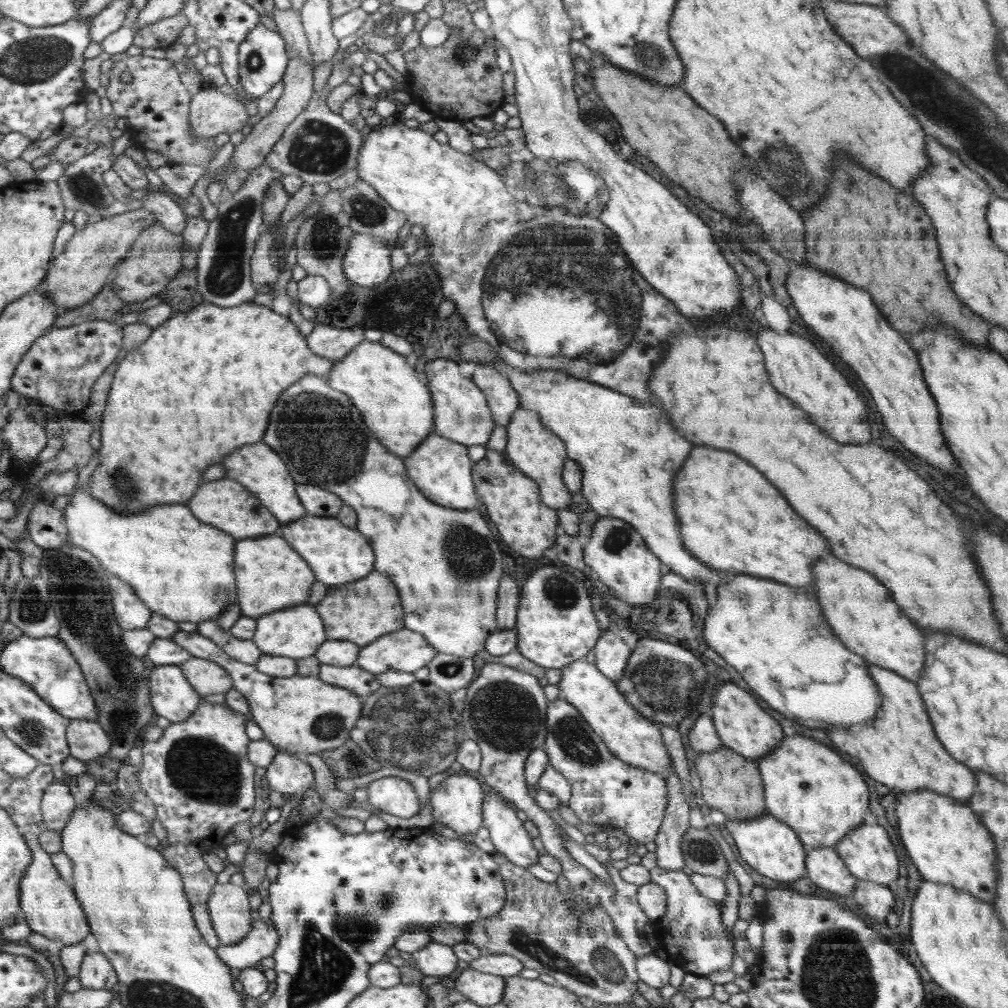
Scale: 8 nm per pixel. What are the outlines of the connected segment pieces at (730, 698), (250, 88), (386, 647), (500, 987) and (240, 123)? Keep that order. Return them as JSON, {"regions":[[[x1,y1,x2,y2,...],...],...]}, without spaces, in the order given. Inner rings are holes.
{"regions":[[[724,682,720,685,714,698,712,718,718,728,722,746,754,761,767,757,784,739,778,722,758,706,758,702,750,696,750,693,744,692,744,689,736,684]],[[259,23,248,33,247,40,239,46,240,83,243,84,245,94,254,99,264,96,274,84,282,80,282,76,285,76,284,72,287,72,286,66,289,66,288,57,290,55,286,54,287,44,284,44,285,40,282,40,282,37,278,32,272,32]],[[405,626,363,646,354,664,374,674,388,670,413,673,430,664,439,653,423,634]],[[461,965,454,976,454,989,481,1007,502,1002,507,988,500,975,483,973,468,965]],[[208,85,194,96,191,104,192,130,198,138,214,138,220,134,236,134,249,123,244,103]]]}

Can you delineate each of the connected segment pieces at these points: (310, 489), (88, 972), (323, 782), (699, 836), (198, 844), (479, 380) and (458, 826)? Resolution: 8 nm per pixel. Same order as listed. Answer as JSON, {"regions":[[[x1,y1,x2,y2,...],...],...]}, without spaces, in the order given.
{"regions":[[[298,484,297,486,300,486,300,492,298,492,300,502,303,503,306,512,312,515,319,517,335,517,339,513,339,510,345,505,339,495,328,492,328,490,324,490,324,488,320,488,320,486,303,484]],[[90,951,86,955,79,978,84,989,114,989,120,984,119,974,111,958,102,951]],[[308,754,304,758,316,772,316,789,324,806,332,808,332,811,349,808,348,803,353,801,353,796,335,788,334,781,336,778,331,774,329,767,321,760,319,754]],[[690,826,682,836,680,849,684,853,685,867,690,872,722,880,727,876,729,866,726,858,707,828]],[[203,701,200,708,188,719,172,723,157,742,144,742,144,761,139,771,139,782,157,807,162,826,167,830,170,849,162,854,183,875,187,894,193,905,208,903,215,894,218,874,210,869,204,854,222,844,236,824,249,821,258,804,255,794,255,764,247,758,250,740,244,722,253,720,252,713,242,714,227,702,212,704]],[[476,366,471,377,486,396,495,423,507,426,514,410,518,411,519,396,516,396,511,380,494,366]],[[472,774,442,780,430,797,434,821,459,834,476,836,483,828,482,794,480,779]]]}

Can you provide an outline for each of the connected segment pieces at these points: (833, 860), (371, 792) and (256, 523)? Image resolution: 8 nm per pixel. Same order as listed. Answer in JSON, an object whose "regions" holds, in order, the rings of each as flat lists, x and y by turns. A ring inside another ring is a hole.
{"regions":[[[835,847,810,849,806,866,806,878,820,889,844,896,854,893,857,877,848,870]],[[398,776,380,778,365,788,368,792,368,804,380,811,405,819,411,818,418,812,418,794,404,778]],[[232,478,204,484,200,488,200,494,196,494,196,498,192,498,190,506,192,506,192,512,202,522,218,526,224,532,230,532,238,540,258,538,260,534,274,534,276,530,280,529,278,520,258,502,258,498,252,496,252,492,248,492,242,483,232,480]]]}

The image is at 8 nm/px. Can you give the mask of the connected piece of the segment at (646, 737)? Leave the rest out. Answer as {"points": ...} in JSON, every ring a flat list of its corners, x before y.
{"points":[[586,658,574,661,561,669,562,677,557,686,562,692,562,698,580,711,592,730,596,731,599,738,610,748,612,755,628,764,654,772,665,779,665,774,670,774,671,771,668,769,670,758,662,744,658,723,654,724,654,721,646,720,646,717,641,715,635,707,630,706,624,700,624,694,616,690,614,681,608,680,599,667,586,661]]}

